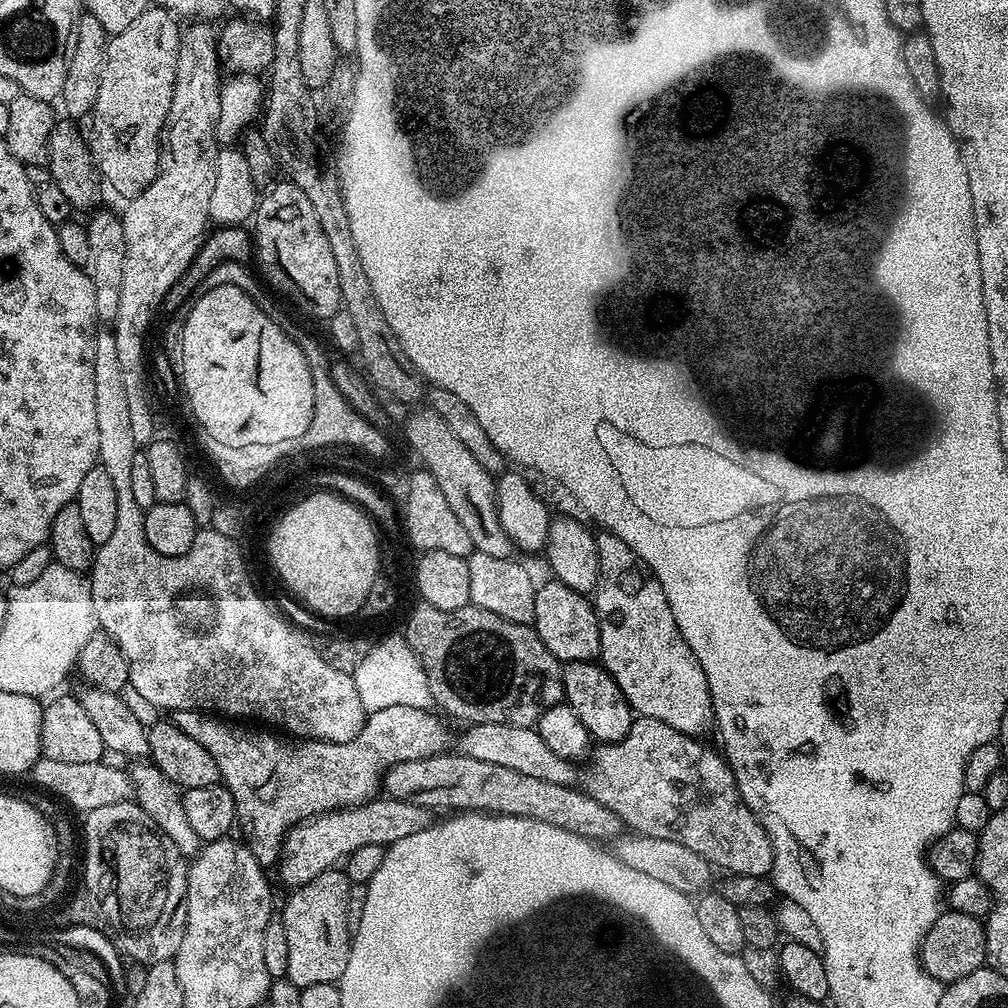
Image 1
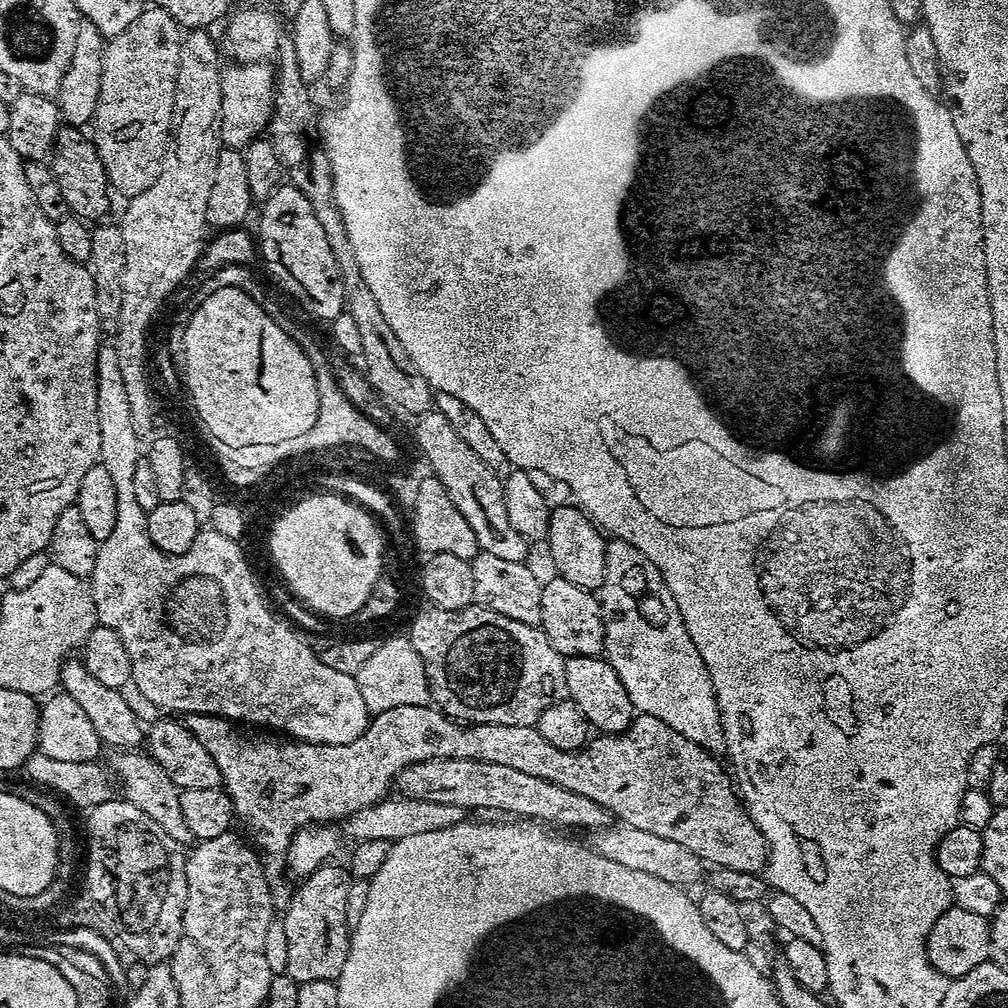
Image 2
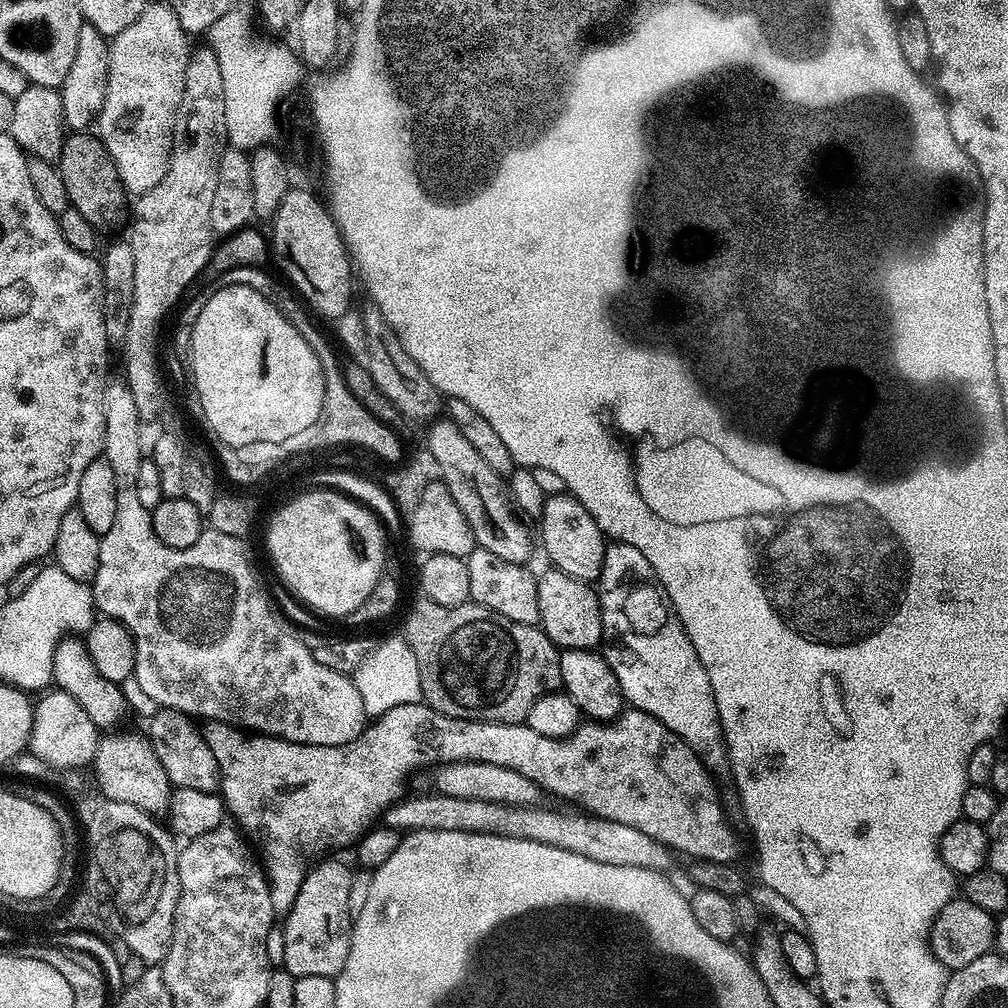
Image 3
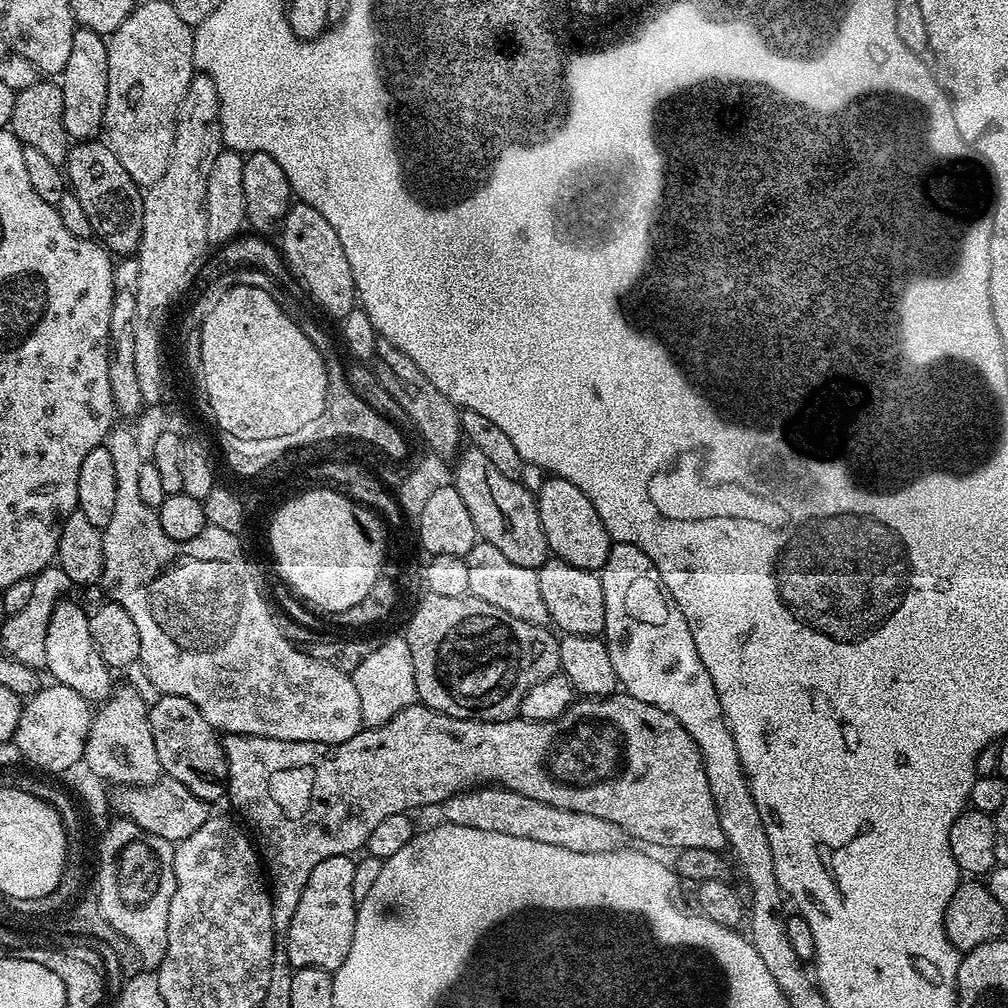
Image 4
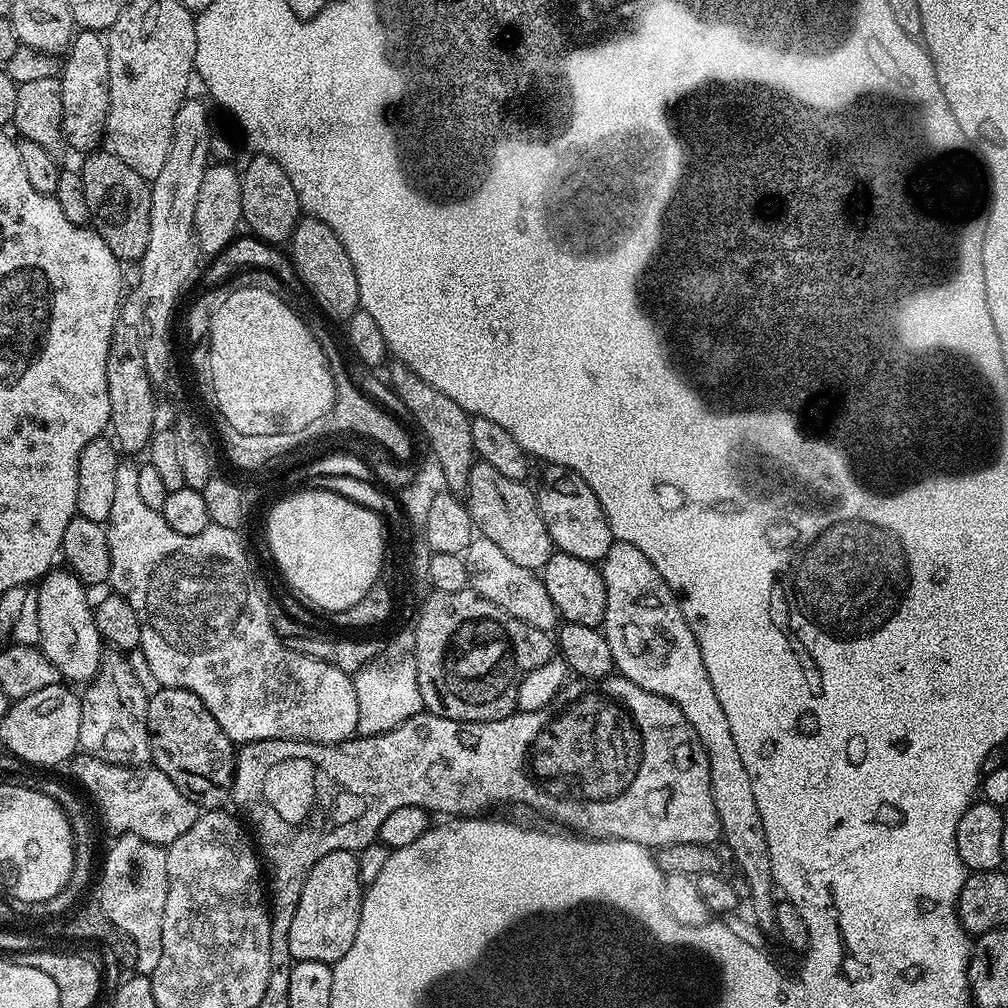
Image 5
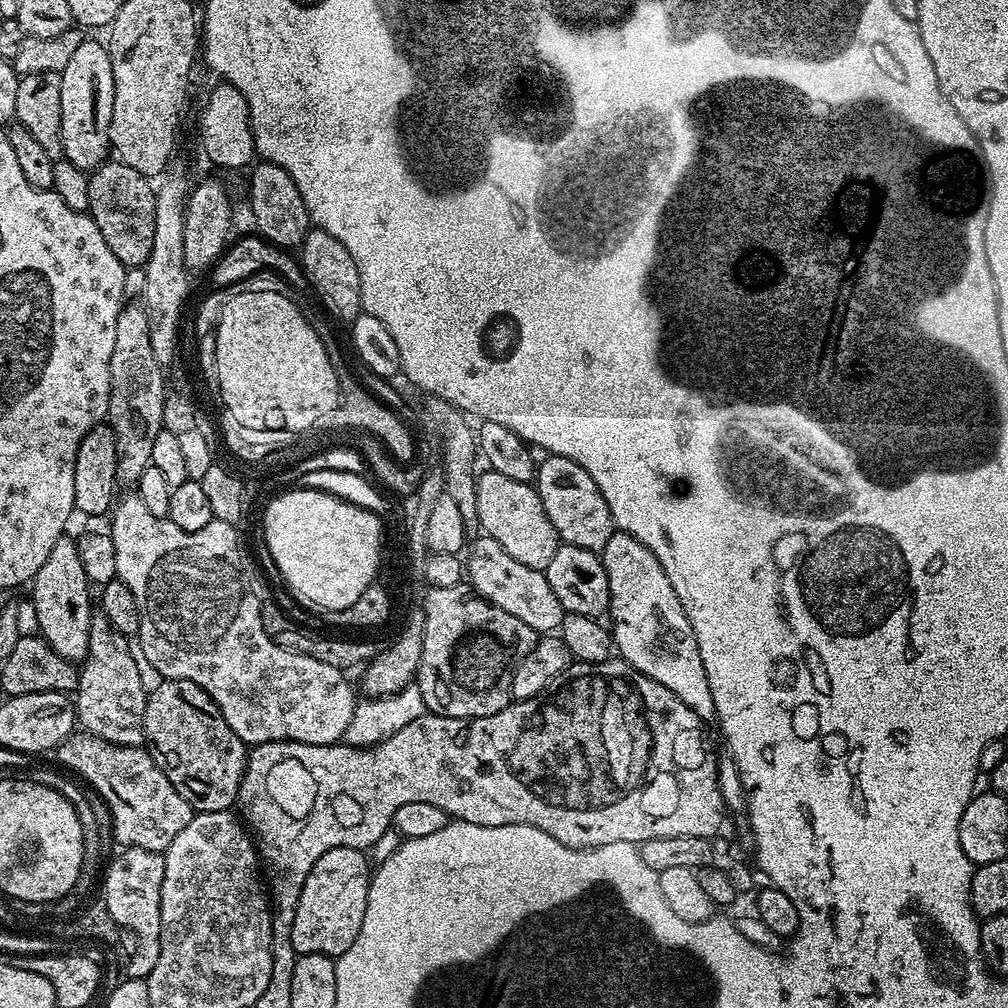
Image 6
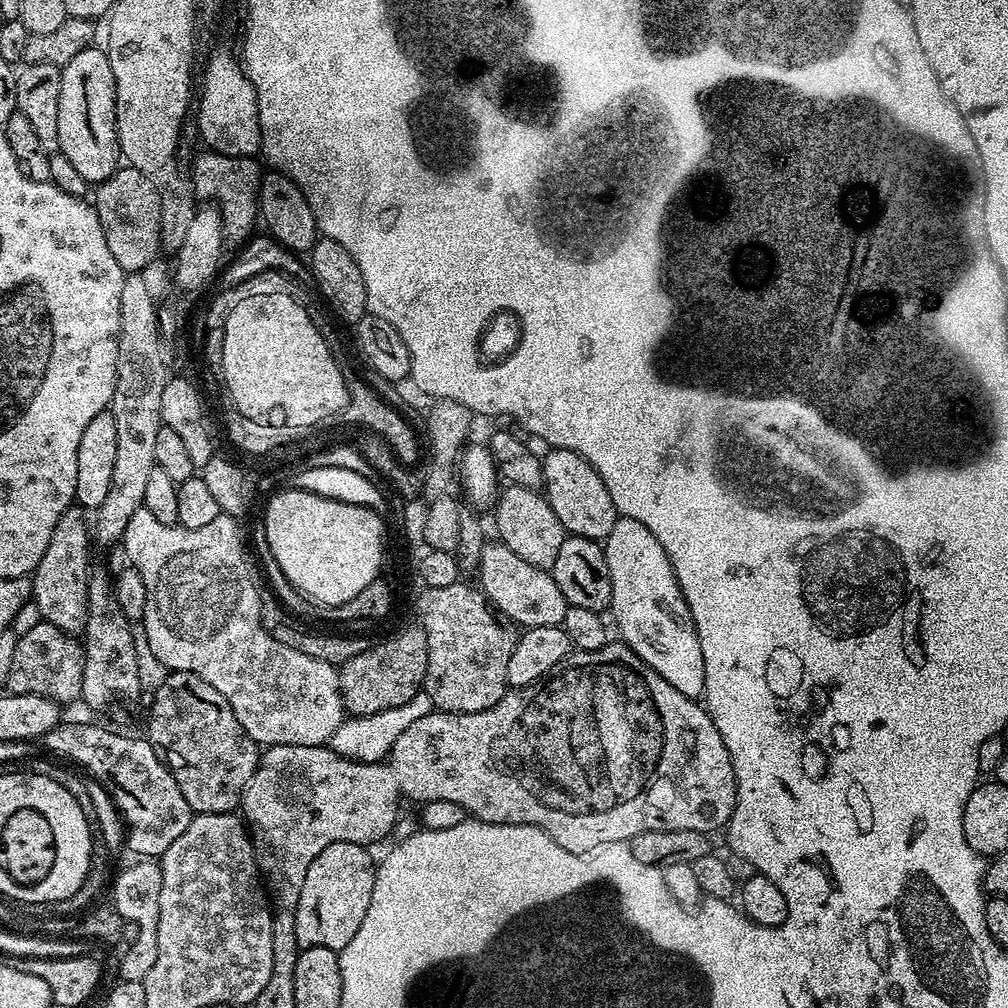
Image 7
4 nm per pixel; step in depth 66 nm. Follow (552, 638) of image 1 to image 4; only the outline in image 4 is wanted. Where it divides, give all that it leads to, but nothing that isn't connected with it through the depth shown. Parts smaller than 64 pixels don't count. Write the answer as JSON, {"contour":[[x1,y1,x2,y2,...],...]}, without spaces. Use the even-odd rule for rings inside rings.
{"contour":[[549,558,538,569,538,586,546,601,548,619,561,633,570,636,600,636,603,633,606,602,602,594,602,582,596,572,570,566,565,560]]}

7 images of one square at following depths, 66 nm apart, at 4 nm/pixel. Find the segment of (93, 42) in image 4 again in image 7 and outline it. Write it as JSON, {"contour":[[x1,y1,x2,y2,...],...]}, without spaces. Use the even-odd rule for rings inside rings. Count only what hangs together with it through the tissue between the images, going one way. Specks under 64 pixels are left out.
{"contour":[[93,46,82,50,82,54,70,58,61,67,62,94,58,94,58,142,59,153,70,160,72,166,90,186,100,184,110,178,121,167,120,143,116,133,116,87,114,70,110,70,107,51,103,47]]}

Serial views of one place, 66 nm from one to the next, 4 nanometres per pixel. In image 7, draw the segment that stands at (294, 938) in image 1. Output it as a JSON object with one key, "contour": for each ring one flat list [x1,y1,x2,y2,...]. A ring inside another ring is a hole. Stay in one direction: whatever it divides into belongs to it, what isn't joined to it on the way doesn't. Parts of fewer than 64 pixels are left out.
{"contour":[[334,842,310,862,310,870,306,870,306,882,302,882,302,894,298,894,298,906,294,918,294,934,298,938,301,949,314,946,326,946,339,953,358,934,358,926,362,926,362,918,366,918,366,910,370,910,370,898,374,894,377,865,372,864,372,856,367,847,354,842]]}

